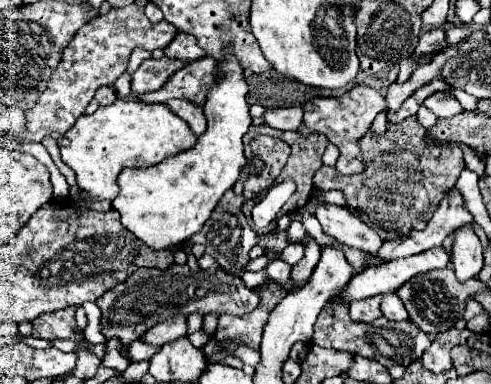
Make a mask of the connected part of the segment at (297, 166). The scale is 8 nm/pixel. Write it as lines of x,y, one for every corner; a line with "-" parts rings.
266,123
260,126
251,125
248,132
243,137
245,156
247,159
249,159
249,161
252,160
252,148
249,140
253,139
259,134
265,134
281,139
292,149
292,152
285,165
285,169
283,169
277,179
293,179
293,181
296,183
296,191
278,213
279,217
281,217
287,213
291,213
291,209
302,208
309,201
310,195
313,192
313,175
315,175
315,171
317,171
317,169
323,165
321,157
323,157
323,153
325,153
325,147
327,147
327,137
325,137
325,135
321,135
321,133
309,133
309,135
301,135
301,133
297,133
297,131
281,131
271,128

